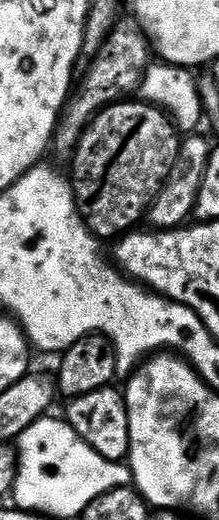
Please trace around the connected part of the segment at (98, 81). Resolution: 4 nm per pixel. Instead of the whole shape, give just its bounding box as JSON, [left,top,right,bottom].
[52,21,152,156]

